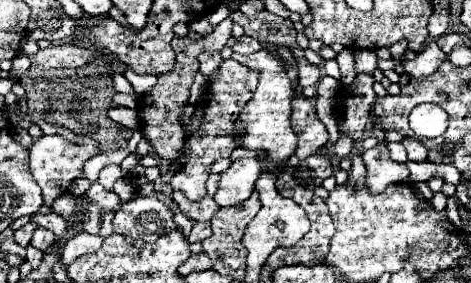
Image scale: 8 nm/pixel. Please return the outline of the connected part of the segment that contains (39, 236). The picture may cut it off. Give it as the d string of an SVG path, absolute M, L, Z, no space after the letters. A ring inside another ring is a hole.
M38 227L34 231L34 235L32 235L32 241L30 241L30 245L36 247L36 249L40 249L40 251L48 251L54 243L56 243L54 241L54 233L48 231L48 229L44 229L44 227Z

